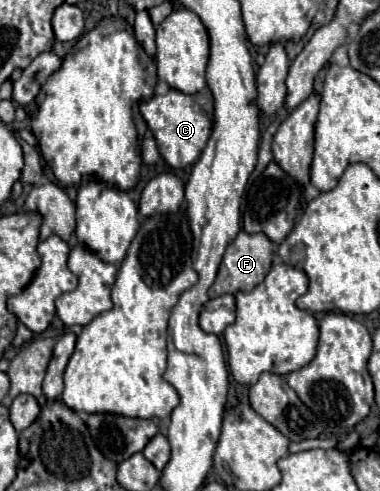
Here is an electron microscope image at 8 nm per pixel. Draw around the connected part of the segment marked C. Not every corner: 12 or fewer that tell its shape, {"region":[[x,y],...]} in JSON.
{"region":[[169,90],[139,110],[171,168],[199,158],[213,96]]}

